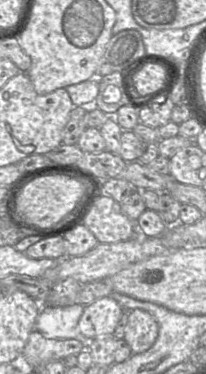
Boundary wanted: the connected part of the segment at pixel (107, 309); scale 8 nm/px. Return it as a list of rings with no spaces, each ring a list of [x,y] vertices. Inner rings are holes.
[[[110,296],[84,305],[79,330],[86,342],[102,335],[112,335],[121,318],[123,308]]]

